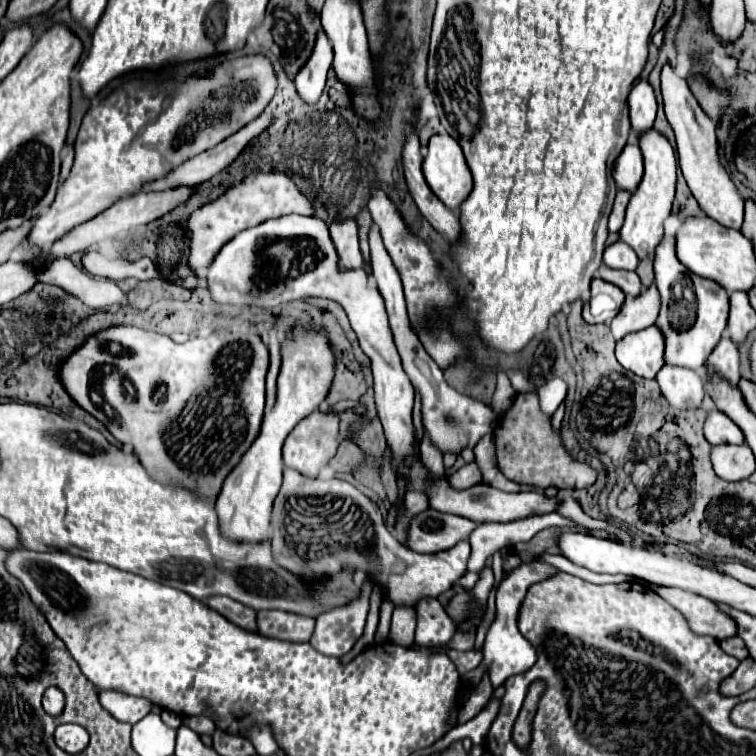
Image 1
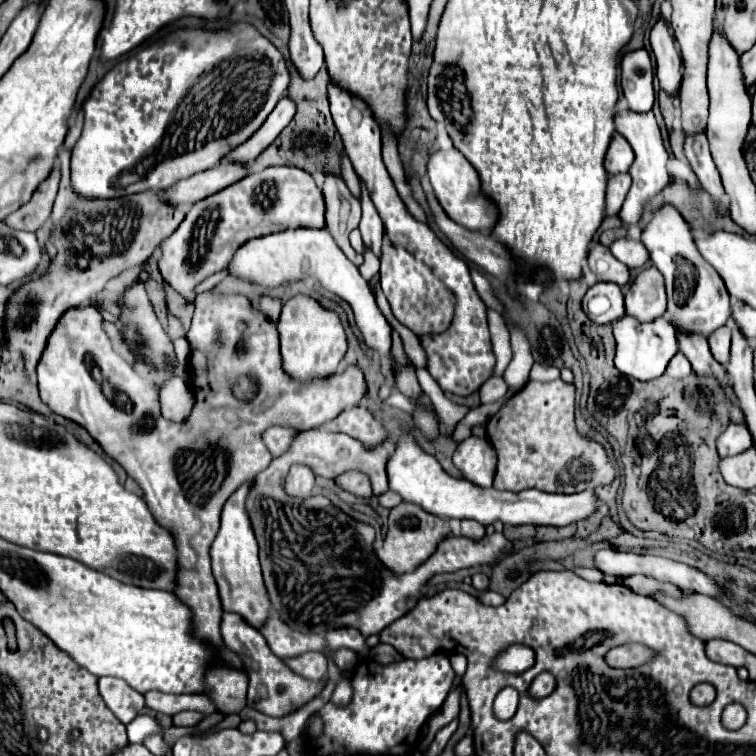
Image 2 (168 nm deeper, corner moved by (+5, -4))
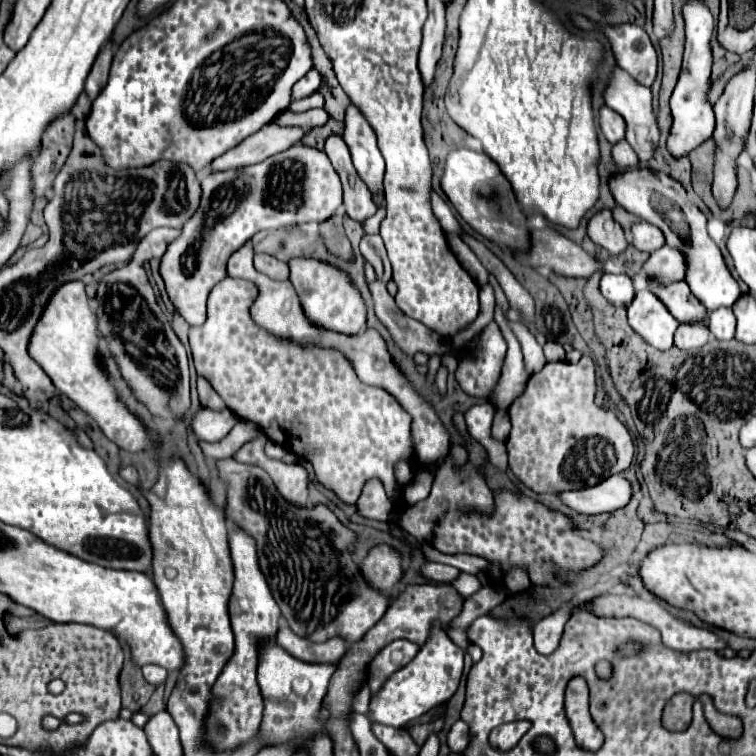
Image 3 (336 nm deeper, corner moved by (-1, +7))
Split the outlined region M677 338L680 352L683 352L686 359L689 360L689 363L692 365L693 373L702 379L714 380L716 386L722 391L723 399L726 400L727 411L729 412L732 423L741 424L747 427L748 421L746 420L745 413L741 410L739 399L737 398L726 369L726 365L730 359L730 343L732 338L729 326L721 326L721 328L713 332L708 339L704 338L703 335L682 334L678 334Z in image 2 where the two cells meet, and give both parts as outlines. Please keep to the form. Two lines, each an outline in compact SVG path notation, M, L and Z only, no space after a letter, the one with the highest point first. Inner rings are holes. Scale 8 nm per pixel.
M721 326L708 338L708 344L713 359L721 365L727 365L730 359L730 343L732 333L729 326Z
M678 334L677 338L680 352L683 352L686 359L689 360L693 373L702 379L714 380L716 386L722 391L732 423L747 427L748 421L745 413L741 410L741 405L739 405L739 399L730 381L726 365L721 365L713 359L708 339L703 335L682 334Z

